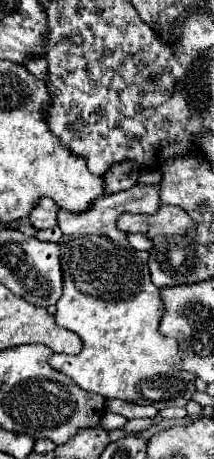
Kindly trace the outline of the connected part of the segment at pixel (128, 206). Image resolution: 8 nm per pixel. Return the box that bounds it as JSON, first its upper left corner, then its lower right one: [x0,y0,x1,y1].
[49,183,197,409]

